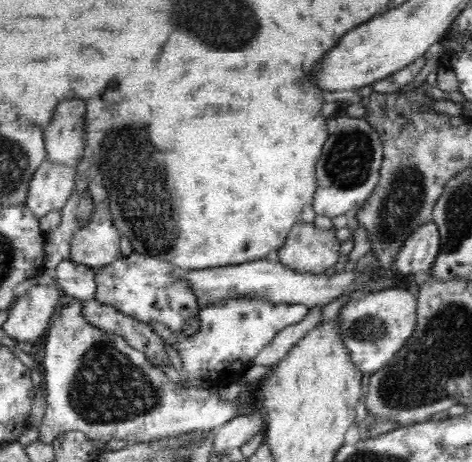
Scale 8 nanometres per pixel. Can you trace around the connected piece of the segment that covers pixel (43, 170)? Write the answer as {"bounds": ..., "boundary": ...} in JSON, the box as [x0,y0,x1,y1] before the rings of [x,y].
{"bounds":[26,161,76,219],"boundary":[[[44,161],[28,181],[26,205],[38,219],[54,209],[62,211],[66,207],[66,201],[76,191],[76,179],[76,167]]]}

